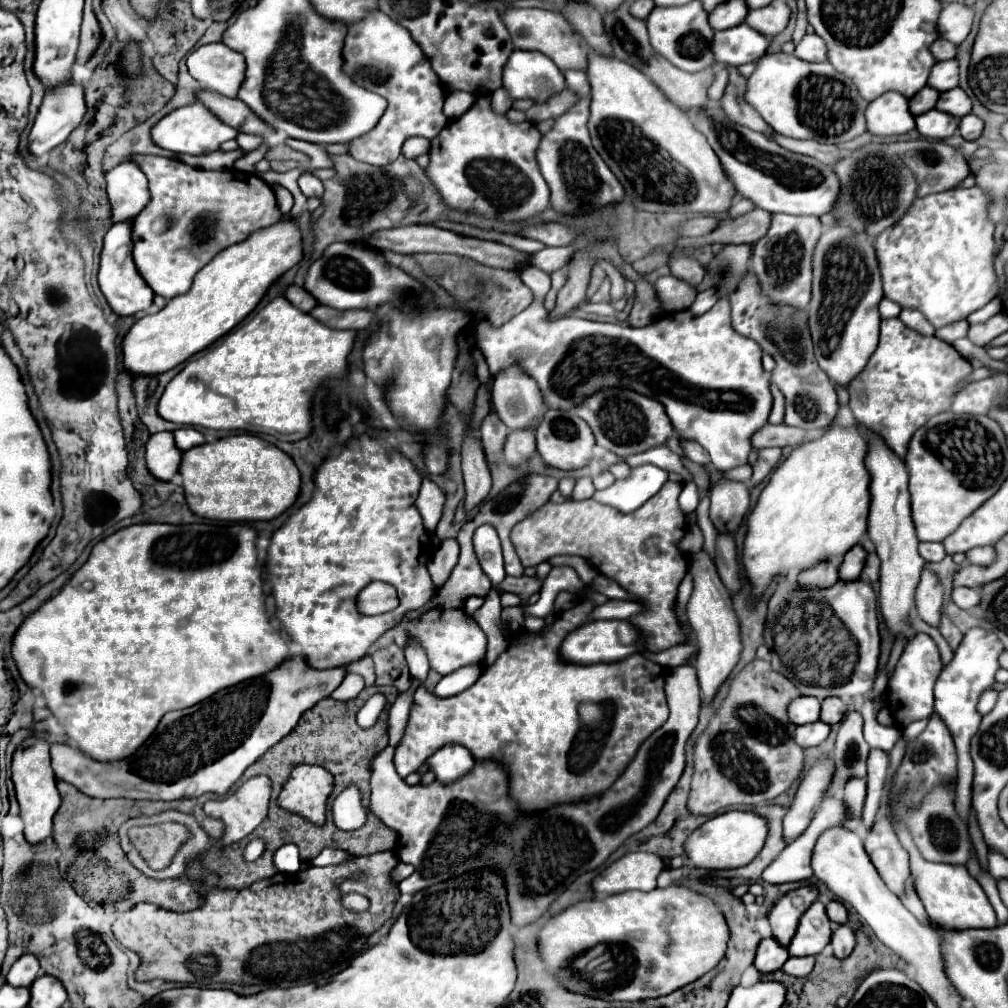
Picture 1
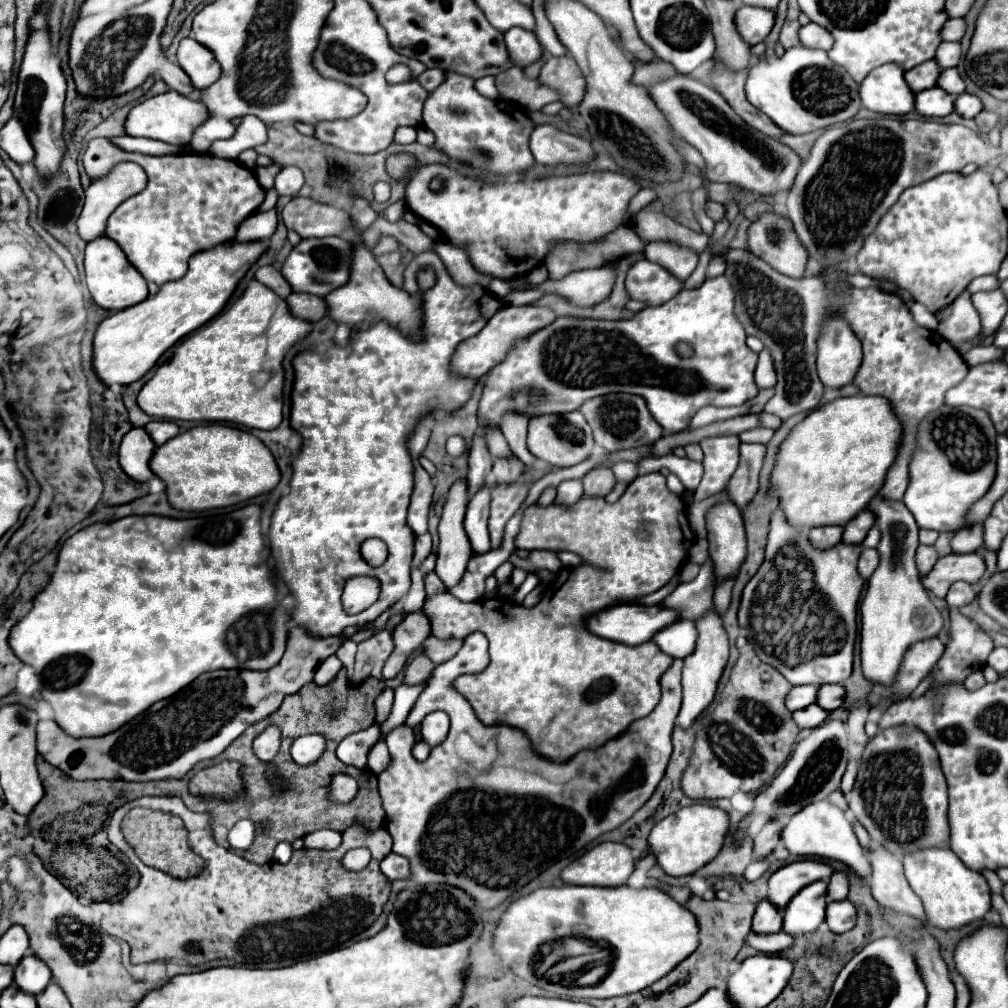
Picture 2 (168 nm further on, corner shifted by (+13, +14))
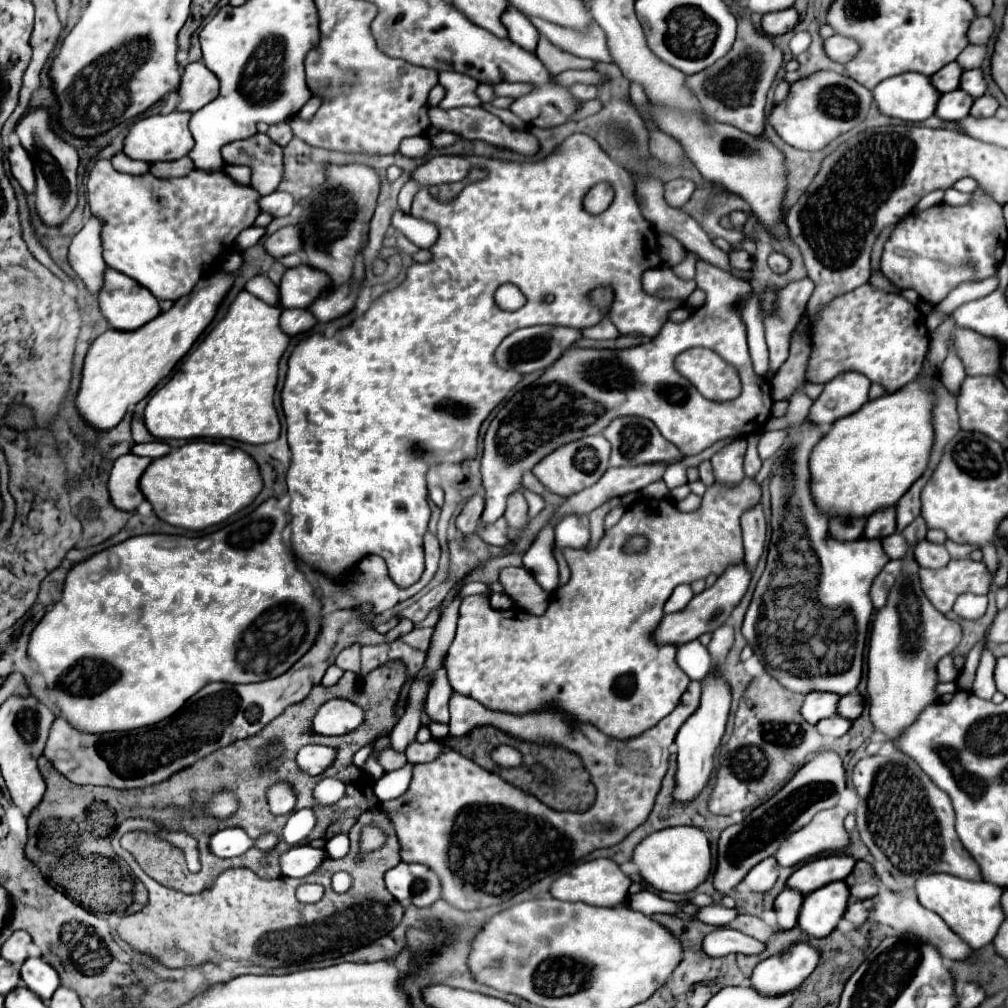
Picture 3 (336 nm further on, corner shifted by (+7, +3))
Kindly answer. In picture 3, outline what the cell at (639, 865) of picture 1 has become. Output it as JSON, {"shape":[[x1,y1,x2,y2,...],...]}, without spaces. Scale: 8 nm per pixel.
{"shape":[[601,857,601,859,593,859,593,861,577,865,569,873,553,881,551,895,561,901,583,901,583,903,597,905,597,907,615,907,627,901,629,887,631,887,631,879,619,869,619,865,613,859]]}

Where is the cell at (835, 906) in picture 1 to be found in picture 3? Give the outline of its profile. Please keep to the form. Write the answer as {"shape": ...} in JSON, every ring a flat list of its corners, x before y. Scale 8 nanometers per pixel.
{"shape":[[857,861,849,877,845,879,853,899,871,899,877,895,877,879,869,863]]}

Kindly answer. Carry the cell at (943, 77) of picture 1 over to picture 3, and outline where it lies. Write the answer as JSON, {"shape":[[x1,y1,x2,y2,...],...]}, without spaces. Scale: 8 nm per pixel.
{"shape":[[967,45,961,55,957,57,957,63,961,65,961,69,977,69,985,59,985,47,981,45]]}

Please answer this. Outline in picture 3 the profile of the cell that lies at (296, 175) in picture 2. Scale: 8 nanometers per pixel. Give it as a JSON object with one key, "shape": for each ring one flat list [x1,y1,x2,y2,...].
{"shape":[[275,191,273,195,261,197,261,211,269,211,275,217,289,215,291,209,293,209,293,205,295,205,295,197,291,193]]}

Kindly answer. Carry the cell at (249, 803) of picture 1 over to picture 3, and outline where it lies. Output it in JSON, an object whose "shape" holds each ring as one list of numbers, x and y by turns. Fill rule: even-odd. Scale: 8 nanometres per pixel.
{"shape":[[375,807,373,811,365,811,361,819,349,831,351,849,343,859,325,859,317,871,307,877,291,879,291,877,277,877,277,879,261,879,251,869,227,869,223,871,211,889,205,889,197,895,185,895,173,891,169,887,159,885,157,881,149,879,145,871,137,865,135,857,129,851,121,849,119,839,123,833,131,829,149,829,161,831,161,837,173,847,181,847,187,857,189,871,199,871,199,847,197,841,185,831,169,831,163,825,155,823,153,819,125,819,117,831,113,833,113,849,119,857,123,857,133,873,145,883,149,891,147,905,133,915,121,919,117,933,119,937,129,943,137,953,149,955,163,963,165,967,187,967,187,965,201,965,201,963,219,963,219,961,251,961,257,967,291,967,291,965,305,965,325,959,337,959,345,953,351,953,359,947,365,947,379,937,387,935,403,917,401,903,387,891,383,883,383,875,395,867,399,857,399,841,395,831,387,819,387,815],[365,825,381,827,387,835,383,847,359,855,359,833],[337,871,347,871,353,879,353,885,345,893,335,893,331,889,331,877],[301,883,319,883,325,887,325,895,317,903,301,903,295,901,295,887]]}

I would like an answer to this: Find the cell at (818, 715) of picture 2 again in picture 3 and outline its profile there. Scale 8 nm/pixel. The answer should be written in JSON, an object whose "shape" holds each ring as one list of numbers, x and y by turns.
{"shape":[[839,715,829,717,829,719,821,719,821,721,815,725,815,729,817,729,817,731,821,731,821,735,823,735,823,737,831,737,831,739,841,737,849,727,851,727,851,721,841,719]]}

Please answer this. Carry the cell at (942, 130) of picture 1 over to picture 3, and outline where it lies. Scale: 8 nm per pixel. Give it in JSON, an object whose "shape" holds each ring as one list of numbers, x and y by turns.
{"shape":[[957,89,957,91,945,93,939,97,935,115,943,121,959,121,965,115,969,115,971,103,973,103,973,97,965,95,965,91,961,91,961,89]]}

